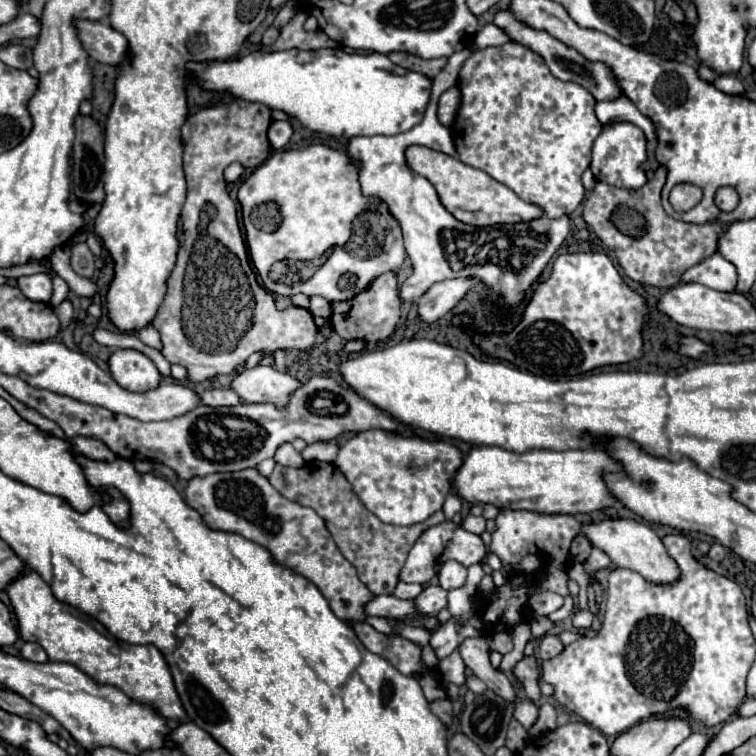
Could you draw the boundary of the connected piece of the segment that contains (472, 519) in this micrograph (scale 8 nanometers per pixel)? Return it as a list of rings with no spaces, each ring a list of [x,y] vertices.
[[[467,515],[461,525],[463,525],[463,529],[467,529],[467,531],[471,531],[471,533],[477,533],[477,535],[481,535],[481,533],[485,531],[485,519],[483,519],[483,517]]]

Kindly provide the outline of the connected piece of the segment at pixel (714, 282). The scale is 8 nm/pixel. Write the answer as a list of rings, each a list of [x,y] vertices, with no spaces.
[[[713,253],[713,257],[705,259],[701,265],[687,269],[683,273],[683,281],[701,283],[717,291],[733,291],[737,285],[737,271],[735,265],[729,263],[721,253]]]

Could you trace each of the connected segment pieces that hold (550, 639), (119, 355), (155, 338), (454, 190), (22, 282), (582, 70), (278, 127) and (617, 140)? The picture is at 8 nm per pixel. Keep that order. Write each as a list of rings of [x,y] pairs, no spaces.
[[[545,635],[545,637],[541,637],[541,643],[539,643],[539,659],[541,659],[541,661],[553,659],[553,657],[557,657],[563,649],[565,649],[565,645],[561,643],[561,639],[559,639],[557,635]]]
[[[117,349],[109,359],[109,371],[123,389],[133,393],[155,389],[163,379],[155,363],[135,349]]]
[[[153,325],[141,329],[137,335],[139,335],[139,339],[141,339],[143,343],[147,343],[149,347],[155,347],[155,349],[161,351],[161,339],[159,339],[159,333],[153,329]]]
[[[411,145],[405,149],[407,165],[425,177],[437,191],[441,205],[461,223],[485,227],[485,225],[497,225],[497,223],[521,223],[531,221],[543,215],[543,211],[537,205],[525,203],[521,197],[517,197],[509,187],[501,185],[493,177],[489,177],[481,169],[473,169],[465,163],[461,163],[457,157],[433,151],[429,147]]]
[[[33,273],[17,279],[17,287],[31,301],[49,301],[51,299],[51,277],[47,273]]]
[[[501,9],[493,15],[493,23],[505,31],[511,41],[515,43],[521,43],[523,47],[535,51],[543,61],[545,65],[551,69],[551,73],[561,79],[561,81],[573,81],[573,83],[579,83],[581,87],[589,89],[589,93],[593,93],[593,97],[597,101],[605,101],[605,97],[617,97],[617,93],[621,93],[621,89],[617,89],[617,81],[613,81],[613,73],[609,71],[609,67],[601,65],[601,63],[591,63],[591,61],[585,61],[585,57],[581,57],[581,53],[577,53],[573,47],[567,47],[565,43],[557,41],[555,37],[551,37],[549,33],[545,31],[537,31],[533,27],[529,27],[527,23],[519,21],[509,9]]]
[[[271,121],[267,137],[269,137],[269,143],[273,149],[283,149],[289,143],[289,139],[293,137],[293,127],[289,121]]]
[[[617,123],[617,125],[605,125],[597,141],[593,143],[593,161],[589,169],[593,171],[597,181],[605,181],[613,187],[623,189],[639,189],[645,185],[647,177],[643,171],[643,163],[647,161],[647,139],[641,129],[629,123]]]

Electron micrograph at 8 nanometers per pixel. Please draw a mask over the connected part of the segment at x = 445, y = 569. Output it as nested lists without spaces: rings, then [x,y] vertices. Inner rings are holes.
[[[447,561],[439,571],[439,585],[445,591],[461,587],[465,579],[467,579],[467,569],[463,565],[457,565],[457,561]]]

